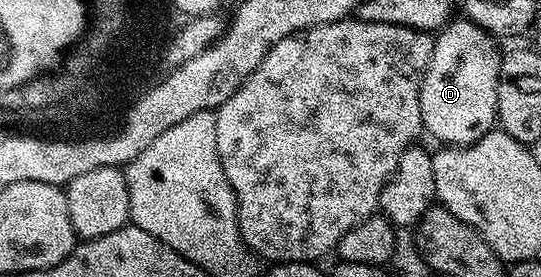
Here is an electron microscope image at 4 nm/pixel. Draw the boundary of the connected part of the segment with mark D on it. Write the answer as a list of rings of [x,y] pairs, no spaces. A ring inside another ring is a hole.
[[[453,20],[434,37],[431,64],[421,81],[419,108],[421,124],[426,135],[438,138],[446,146],[470,146],[494,129],[497,122],[497,93],[501,83],[502,51],[497,51],[498,39],[468,20]]]

